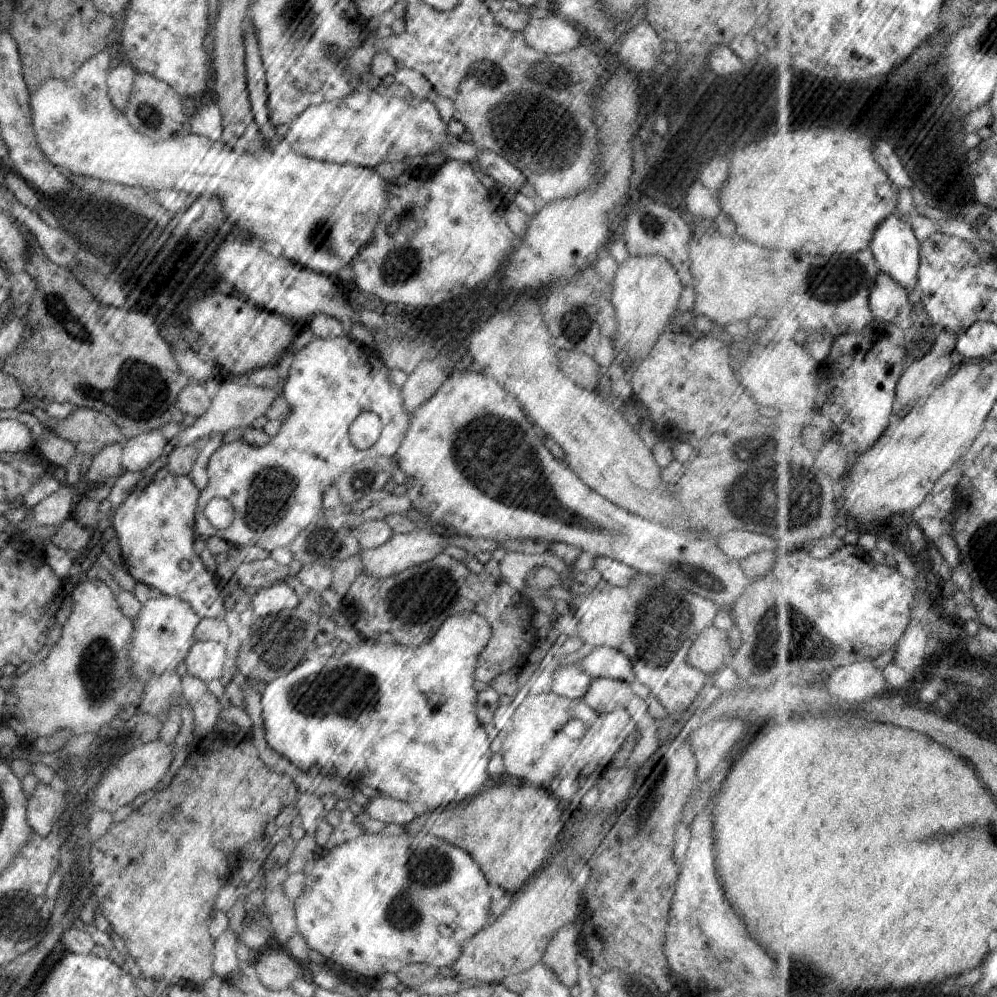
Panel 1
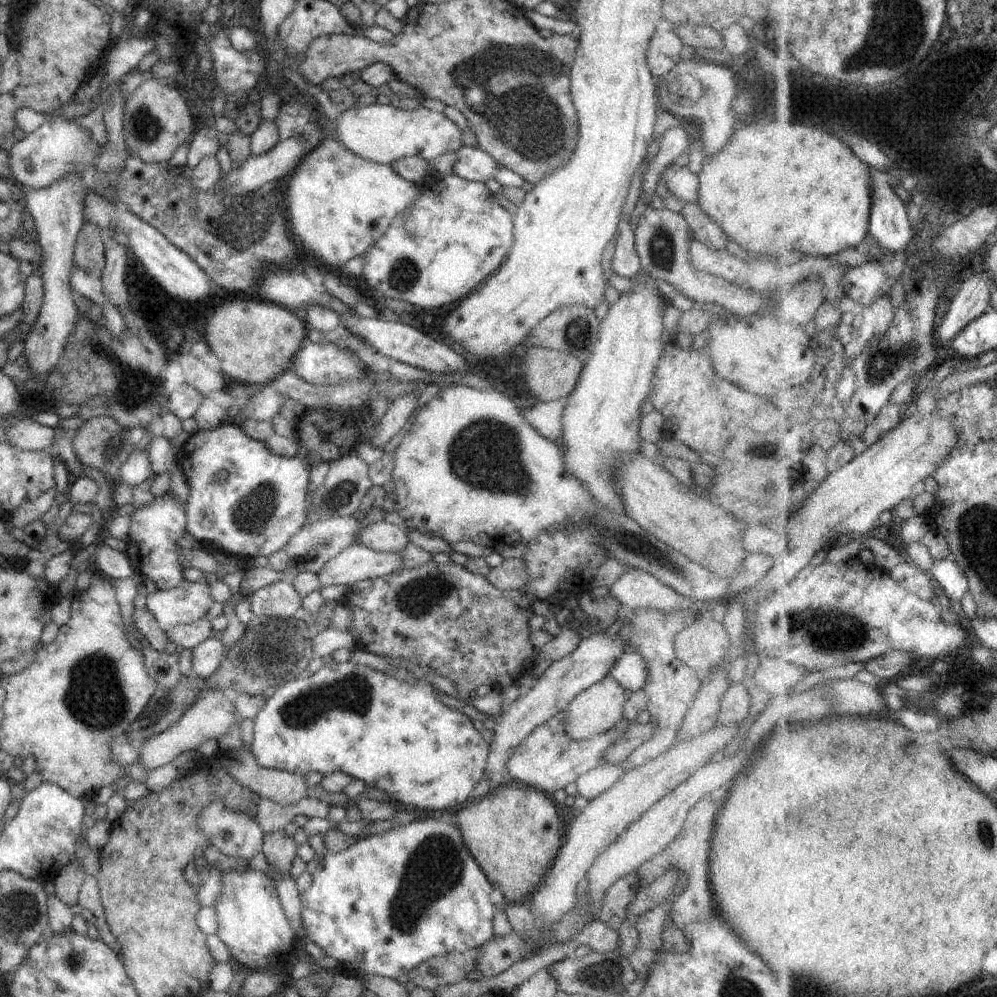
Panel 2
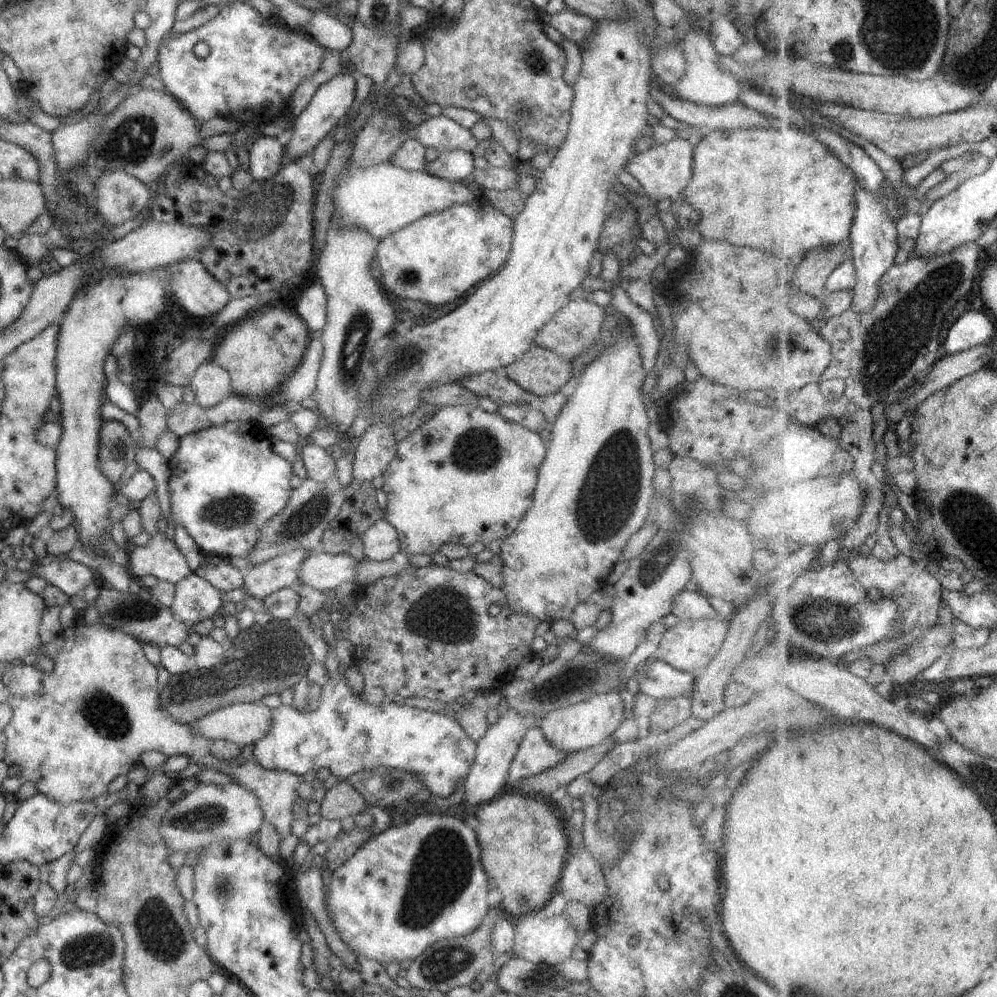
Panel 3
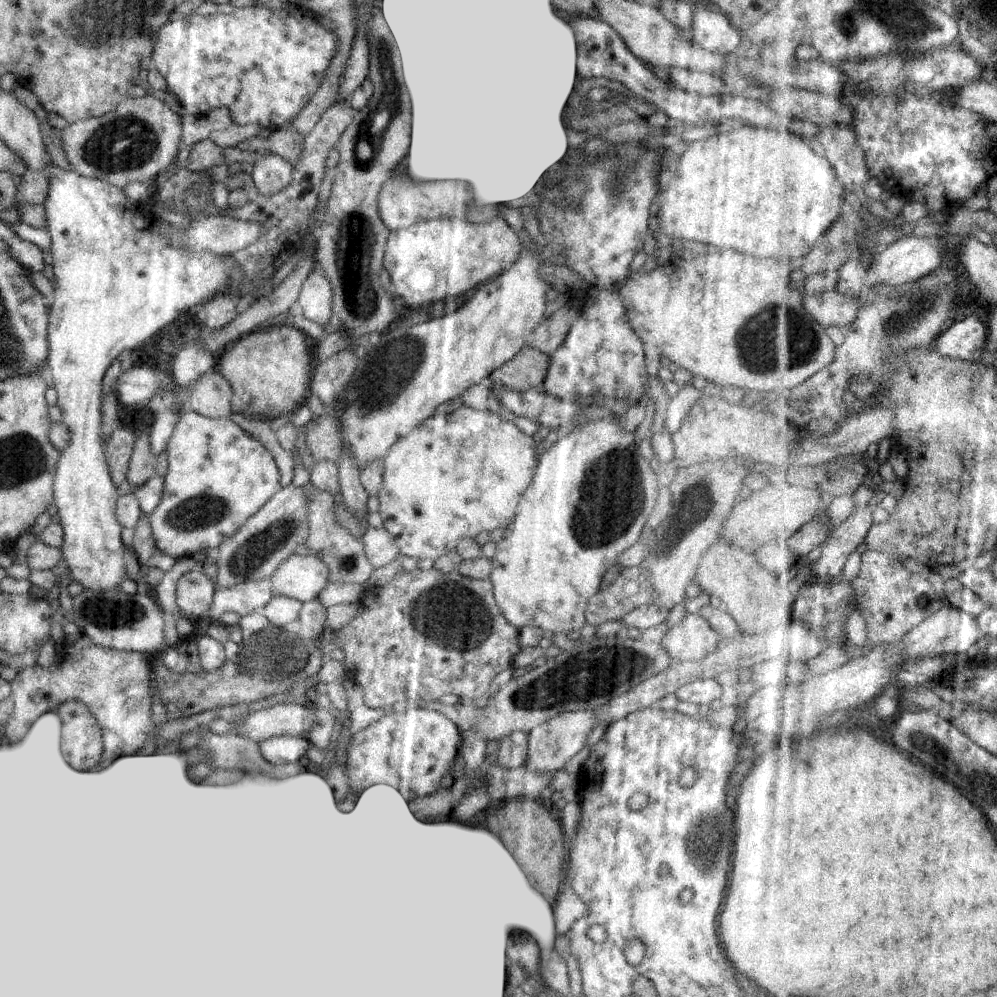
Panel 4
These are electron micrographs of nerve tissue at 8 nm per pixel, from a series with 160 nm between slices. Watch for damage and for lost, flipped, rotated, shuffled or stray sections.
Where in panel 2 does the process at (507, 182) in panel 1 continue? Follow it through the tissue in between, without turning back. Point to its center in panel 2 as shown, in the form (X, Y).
(473, 164)

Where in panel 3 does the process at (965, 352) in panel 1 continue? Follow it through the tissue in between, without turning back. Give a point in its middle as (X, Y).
(974, 329)

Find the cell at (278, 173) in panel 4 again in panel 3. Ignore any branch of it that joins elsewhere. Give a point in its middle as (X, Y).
(265, 158)

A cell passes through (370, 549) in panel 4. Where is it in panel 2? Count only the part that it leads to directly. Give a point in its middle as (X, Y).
(384, 537)

